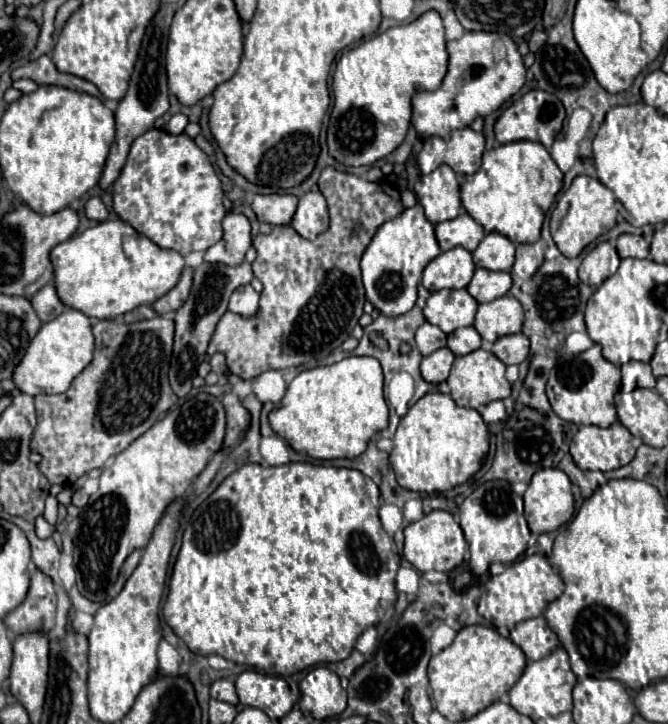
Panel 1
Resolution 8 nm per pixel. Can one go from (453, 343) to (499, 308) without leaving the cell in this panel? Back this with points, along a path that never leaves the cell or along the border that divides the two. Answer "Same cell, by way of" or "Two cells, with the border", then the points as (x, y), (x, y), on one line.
Two cells, with the border (473, 326), (474, 329), (478, 331), (480, 337), (482, 337), (483, 342), (485, 344)

